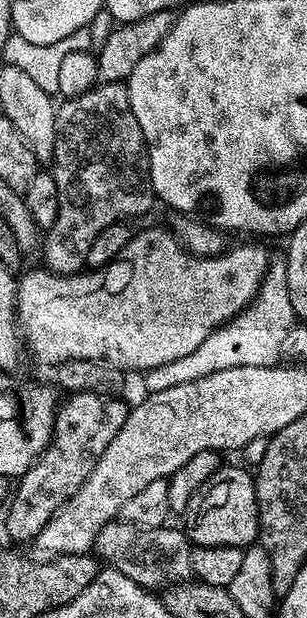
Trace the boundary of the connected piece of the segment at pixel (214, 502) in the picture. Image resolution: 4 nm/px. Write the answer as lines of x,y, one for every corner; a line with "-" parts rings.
220,465
217,472
213,472
213,476
209,476
209,480
205,480
205,484
201,484
201,488
195,495
187,501
185,511
185,519
187,518
187,526
185,525
185,533
192,547
197,546
242,546
244,548
252,545
259,536
259,513
257,512
257,492
255,491
255,480
250,469
239,466

